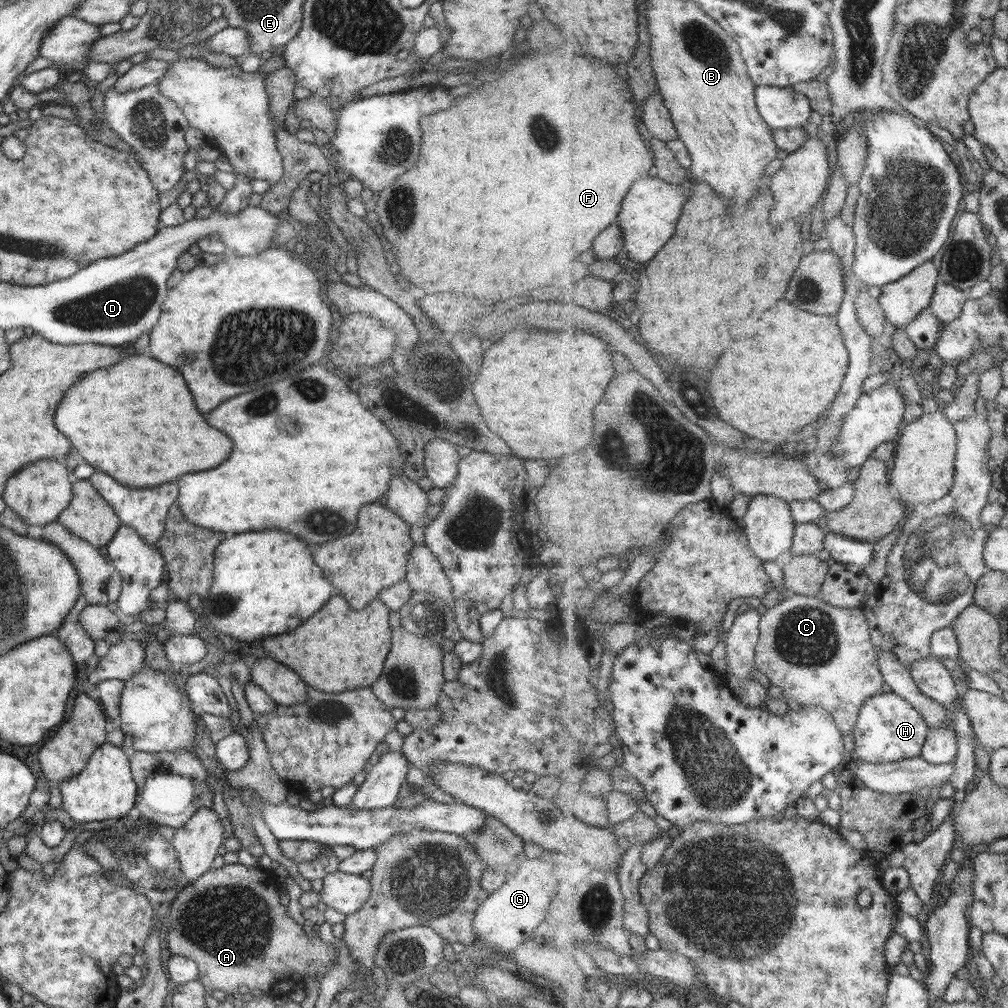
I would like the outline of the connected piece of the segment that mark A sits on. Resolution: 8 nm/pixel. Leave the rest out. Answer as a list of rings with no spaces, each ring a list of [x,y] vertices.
[[[237,862],[218,869],[210,868],[174,896],[169,908],[167,950],[171,955],[191,959],[198,970],[196,980],[206,991],[211,990],[218,996],[252,991],[275,998],[287,995],[297,987],[304,989],[308,978],[313,976],[319,981],[336,961],[337,949],[325,944],[317,931],[312,937],[305,935],[279,903],[278,889],[279,882],[272,873],[256,867],[249,868]]]

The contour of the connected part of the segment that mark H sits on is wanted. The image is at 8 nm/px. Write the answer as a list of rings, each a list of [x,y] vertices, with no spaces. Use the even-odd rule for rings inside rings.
[[[892,691],[872,696],[866,700],[853,732],[855,746],[853,758],[877,764],[921,758],[930,727],[922,713],[902,696]]]

